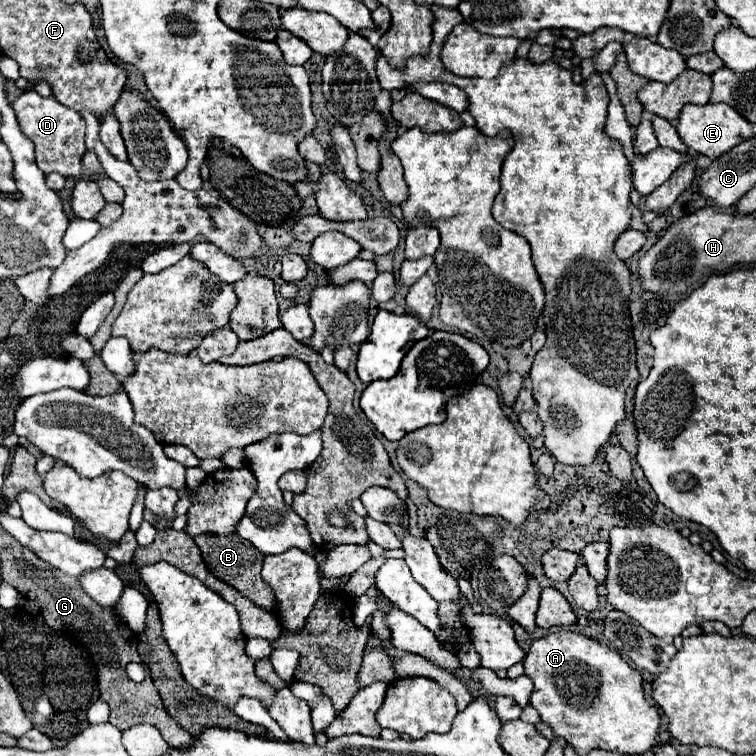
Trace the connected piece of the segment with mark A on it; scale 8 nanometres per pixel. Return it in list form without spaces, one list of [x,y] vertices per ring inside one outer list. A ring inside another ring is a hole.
[[[561,630],[533,640],[523,664],[525,676],[529,676],[535,686],[529,704],[539,712],[541,720],[551,726],[553,734],[563,736],[575,748],[577,754],[585,754],[593,748],[619,754],[641,754],[657,744],[657,730],[661,722],[659,712],[645,700],[639,670],[631,668],[613,648],[583,634]]]

